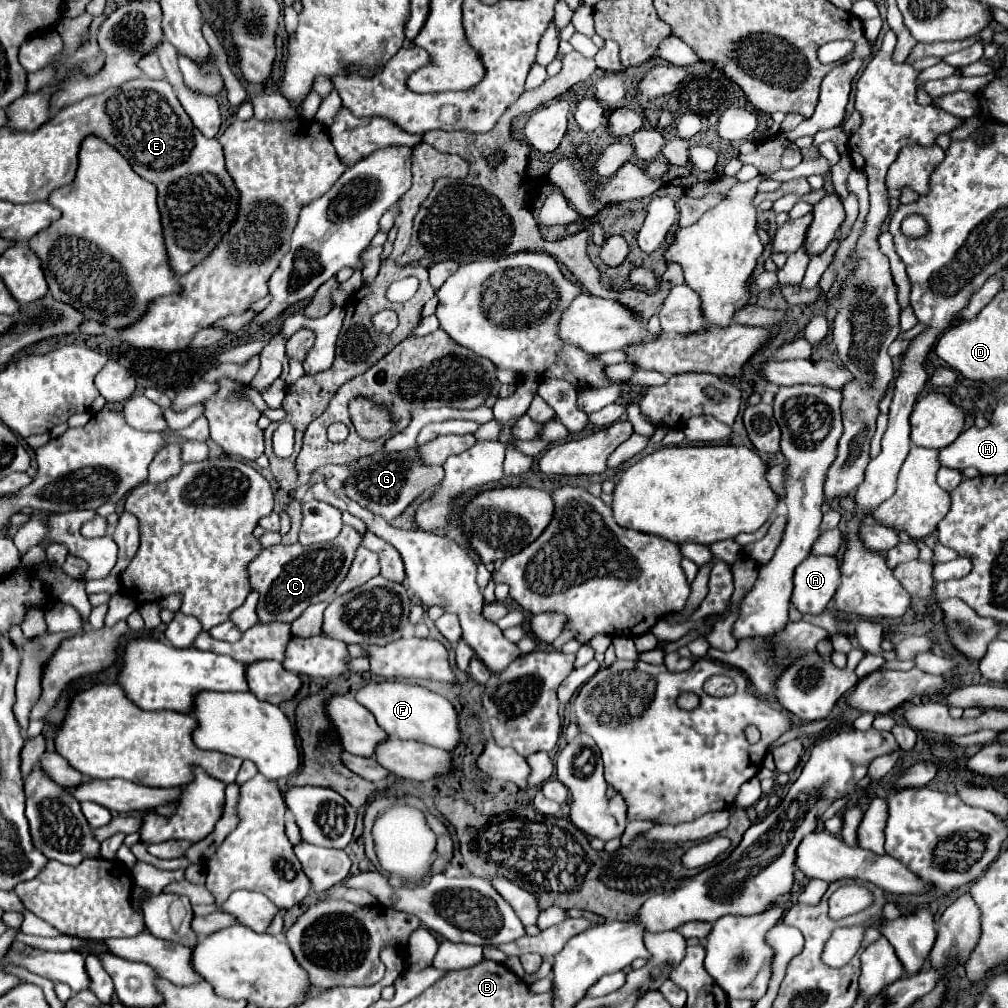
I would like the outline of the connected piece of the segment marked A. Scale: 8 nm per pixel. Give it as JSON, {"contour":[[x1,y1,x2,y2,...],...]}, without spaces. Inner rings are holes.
{"contour":[[809,555,795,569,791,603,801,613,821,613,841,583,839,561,833,555]]}

